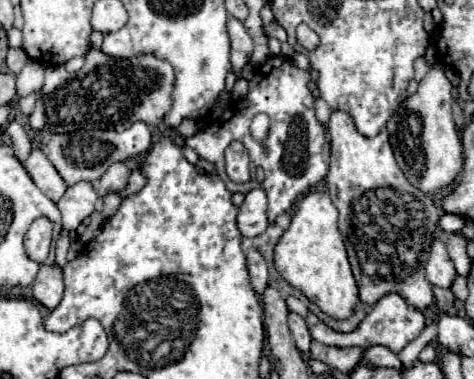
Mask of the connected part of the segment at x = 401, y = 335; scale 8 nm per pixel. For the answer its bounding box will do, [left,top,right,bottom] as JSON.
[307,292,425,352]

